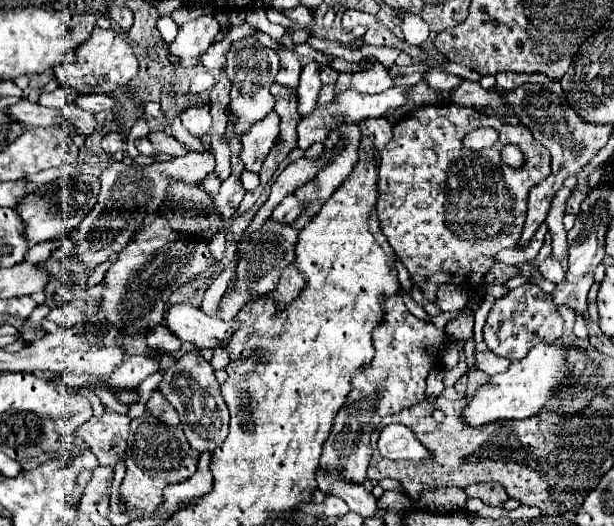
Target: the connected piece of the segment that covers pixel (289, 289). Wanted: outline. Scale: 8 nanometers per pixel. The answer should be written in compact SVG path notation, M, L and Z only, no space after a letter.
M290 263L288 267L282 269L280 279L278 279L274 291L270 291L268 295L274 299L276 311L282 311L286 305L290 305L290 303L300 295L300 291L302 291L304 287L306 287L304 275Z

